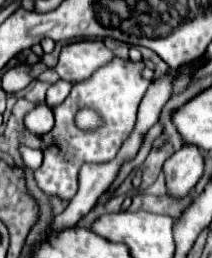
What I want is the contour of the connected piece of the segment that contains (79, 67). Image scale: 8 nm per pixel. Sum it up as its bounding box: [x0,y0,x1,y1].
[56,39,112,82]

